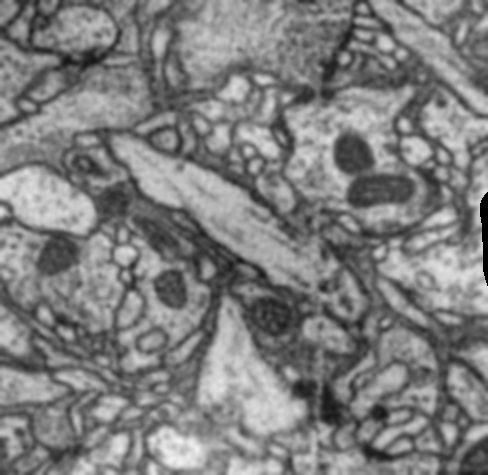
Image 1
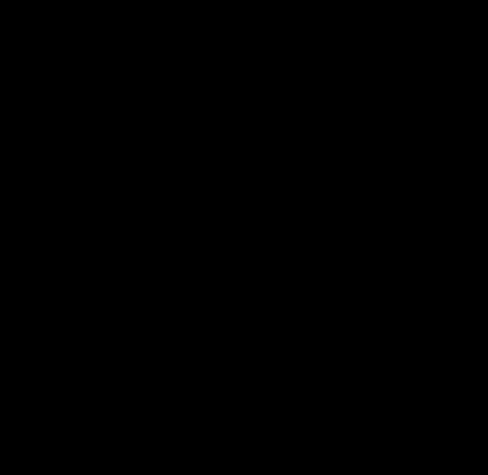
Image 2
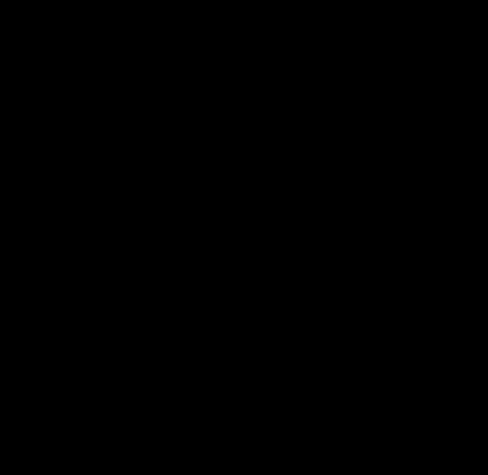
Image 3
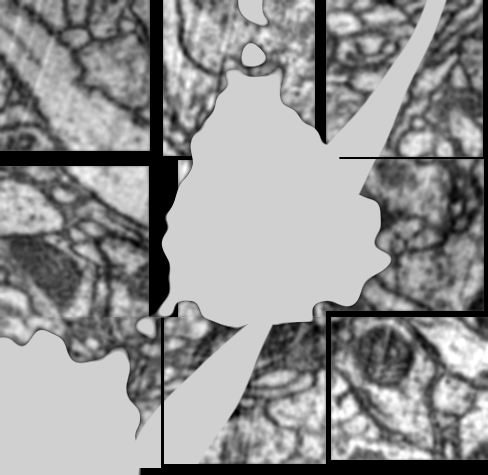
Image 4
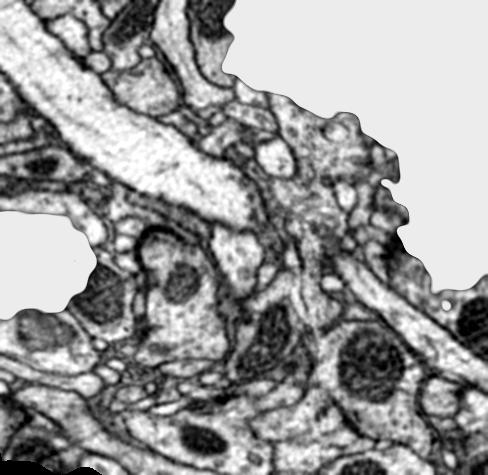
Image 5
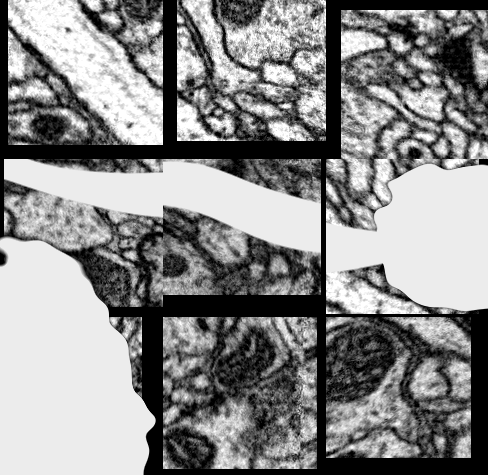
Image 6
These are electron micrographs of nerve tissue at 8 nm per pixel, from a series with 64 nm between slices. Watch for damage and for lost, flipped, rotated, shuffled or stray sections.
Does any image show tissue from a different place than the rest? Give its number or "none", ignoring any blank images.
none

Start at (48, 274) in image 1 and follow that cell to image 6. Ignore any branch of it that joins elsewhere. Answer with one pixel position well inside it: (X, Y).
(102, 283)

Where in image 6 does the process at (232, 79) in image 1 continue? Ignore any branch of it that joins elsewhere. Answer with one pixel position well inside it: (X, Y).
(279, 74)

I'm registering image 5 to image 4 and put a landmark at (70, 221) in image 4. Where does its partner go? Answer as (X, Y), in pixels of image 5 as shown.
(107, 224)

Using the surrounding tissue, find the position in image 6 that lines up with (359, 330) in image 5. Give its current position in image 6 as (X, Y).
(343, 333)

